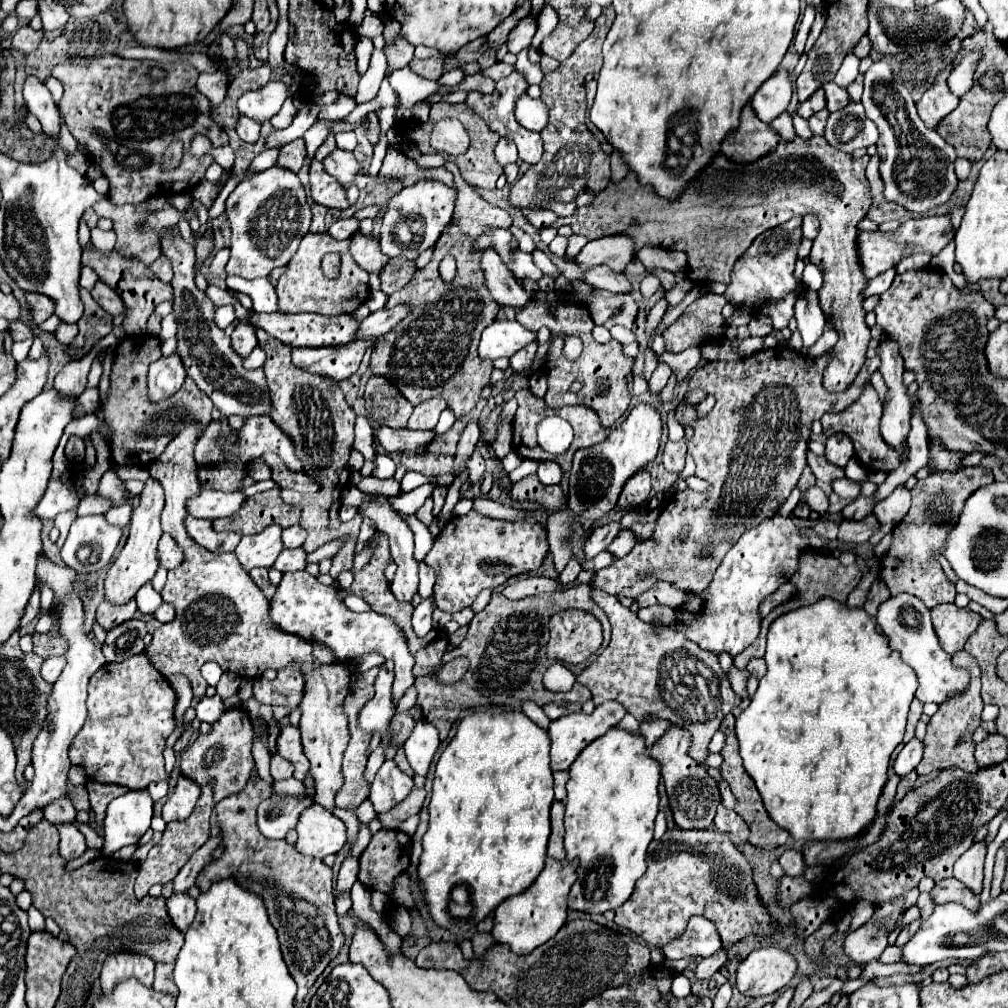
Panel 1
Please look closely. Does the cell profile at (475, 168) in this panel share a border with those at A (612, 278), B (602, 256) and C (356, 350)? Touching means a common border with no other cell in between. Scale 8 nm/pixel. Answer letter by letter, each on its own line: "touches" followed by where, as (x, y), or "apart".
A: apart
B: apart
C: apart

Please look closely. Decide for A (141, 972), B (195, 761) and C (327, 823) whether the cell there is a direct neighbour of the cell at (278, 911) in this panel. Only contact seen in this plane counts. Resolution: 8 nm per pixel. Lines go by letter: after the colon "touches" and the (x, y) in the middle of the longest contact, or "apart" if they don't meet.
A: apart
B: touches (234, 794)
C: touches (306, 855)

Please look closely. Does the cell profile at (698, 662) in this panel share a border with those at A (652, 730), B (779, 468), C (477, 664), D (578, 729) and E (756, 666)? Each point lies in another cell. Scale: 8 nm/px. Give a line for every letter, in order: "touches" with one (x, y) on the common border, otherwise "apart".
A: touches (657, 717)
B: touches (604, 591)
C: touches (610, 631)
D: touches (615, 700)
E: apart

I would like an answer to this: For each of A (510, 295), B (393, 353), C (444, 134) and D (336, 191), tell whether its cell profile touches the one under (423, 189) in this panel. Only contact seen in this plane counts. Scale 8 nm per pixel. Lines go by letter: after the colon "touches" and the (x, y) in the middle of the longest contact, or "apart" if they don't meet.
A: apart
B: touches (442, 232)
C: apart
D: apart

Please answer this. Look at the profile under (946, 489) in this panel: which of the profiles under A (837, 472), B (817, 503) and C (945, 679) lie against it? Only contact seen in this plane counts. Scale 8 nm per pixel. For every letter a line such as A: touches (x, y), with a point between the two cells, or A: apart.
A: apart
B: apart
C: touches (913, 595)

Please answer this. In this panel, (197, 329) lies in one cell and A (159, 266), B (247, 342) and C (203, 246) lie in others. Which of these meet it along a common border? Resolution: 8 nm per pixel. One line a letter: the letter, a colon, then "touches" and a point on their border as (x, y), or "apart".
A: touches (171, 265)
B: touches (234, 349)
C: touches (195, 258)

